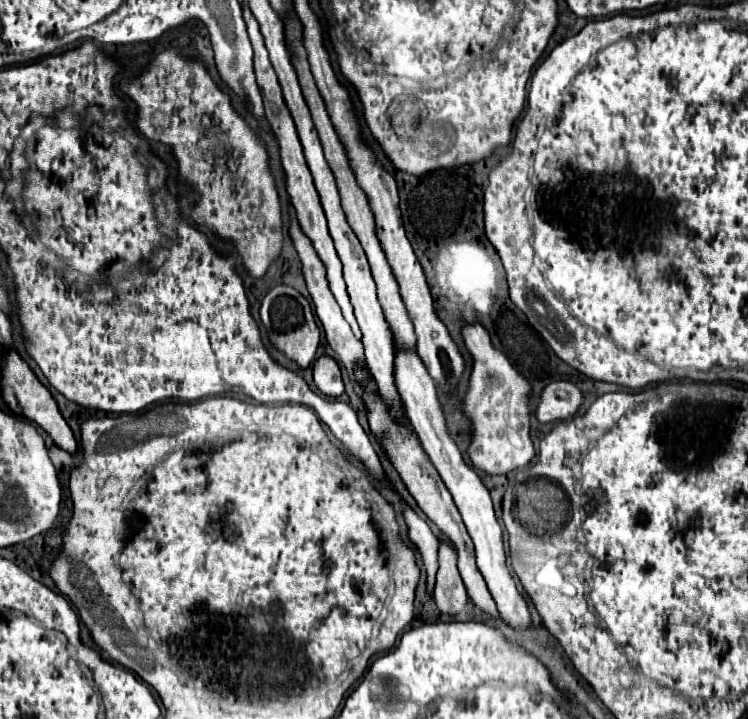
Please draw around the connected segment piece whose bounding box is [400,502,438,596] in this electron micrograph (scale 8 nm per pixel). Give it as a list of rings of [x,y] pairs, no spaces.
[[[402,502],[400,508],[408,526],[408,538],[420,552],[426,568],[426,594],[432,596],[438,572],[438,538],[432,534],[430,526],[422,518],[418,518],[418,514],[410,506],[406,506],[406,502]]]

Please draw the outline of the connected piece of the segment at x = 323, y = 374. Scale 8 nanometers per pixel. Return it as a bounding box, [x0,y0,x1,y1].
[314,356,344,398]

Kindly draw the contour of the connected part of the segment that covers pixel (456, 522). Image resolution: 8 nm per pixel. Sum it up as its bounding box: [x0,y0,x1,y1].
[364,392,498,618]

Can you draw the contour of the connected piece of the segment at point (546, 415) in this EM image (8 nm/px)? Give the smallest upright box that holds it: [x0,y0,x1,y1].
[536,382,582,422]

